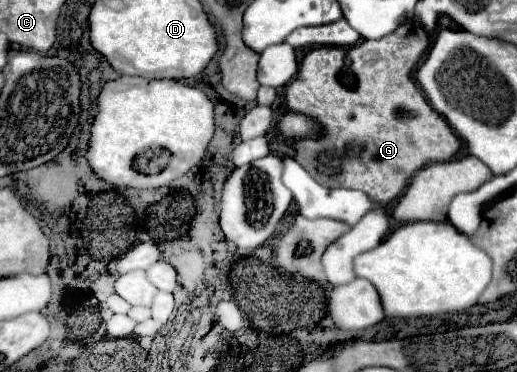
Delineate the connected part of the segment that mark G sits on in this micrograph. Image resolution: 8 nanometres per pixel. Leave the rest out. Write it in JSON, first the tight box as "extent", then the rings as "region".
{"extent":[285,25,461,205],"region":[[[413,25],[407,35],[403,35],[401,27],[399,27],[393,35],[385,35],[385,37],[375,39],[375,41],[361,41],[359,45],[349,47],[349,49],[343,49],[343,47],[317,47],[317,49],[311,49],[305,55],[305,59],[301,61],[301,69],[299,69],[297,77],[287,85],[287,91],[285,91],[285,99],[287,99],[289,111],[303,113],[303,115],[315,119],[315,123],[321,127],[321,135],[317,139],[301,139],[301,141],[297,141],[297,145],[295,145],[295,149],[297,149],[295,159],[299,161],[299,165],[305,167],[325,187],[357,189],[357,191],[367,193],[367,197],[371,201],[375,199],[377,203],[385,203],[387,205],[387,203],[391,203],[395,197],[399,197],[405,191],[405,187],[407,187],[409,179],[413,177],[413,173],[419,171],[423,165],[433,163],[433,161],[447,161],[447,159],[451,159],[461,149],[461,139],[453,133],[453,129],[447,125],[447,121],[427,103],[423,91],[419,89],[419,85],[413,79],[413,71],[415,71],[417,63],[423,59],[427,49],[429,49],[429,35],[427,35],[427,31],[421,25],[417,25],[417,27]]]}

